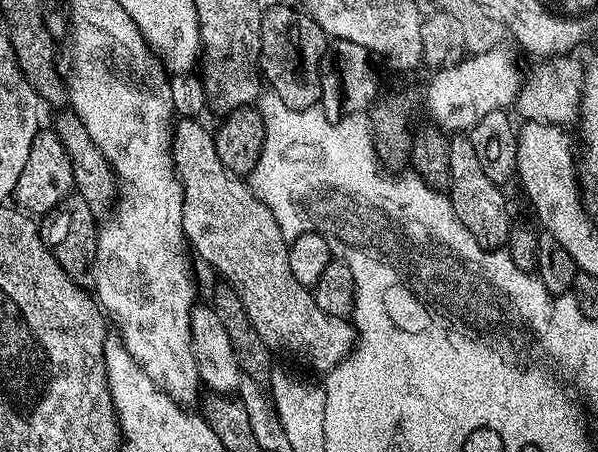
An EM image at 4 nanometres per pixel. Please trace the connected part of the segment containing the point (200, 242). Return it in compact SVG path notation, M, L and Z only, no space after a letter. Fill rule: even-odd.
M182 118L174 126L174 168L182 182L182 226L189 245L208 265L218 269L223 283L237 292L248 312L248 320L252 320L254 330L260 332L269 346L277 349L279 346L284 353L291 354L298 362L307 362L314 370L329 372L332 367L339 366L356 345L353 321L328 316L328 312L316 304L311 287L300 284L300 280L292 276L292 267L288 264L288 239L280 232L276 216L272 216L270 209L255 196L245 177L224 168L220 156L216 156L213 133L200 123Z

